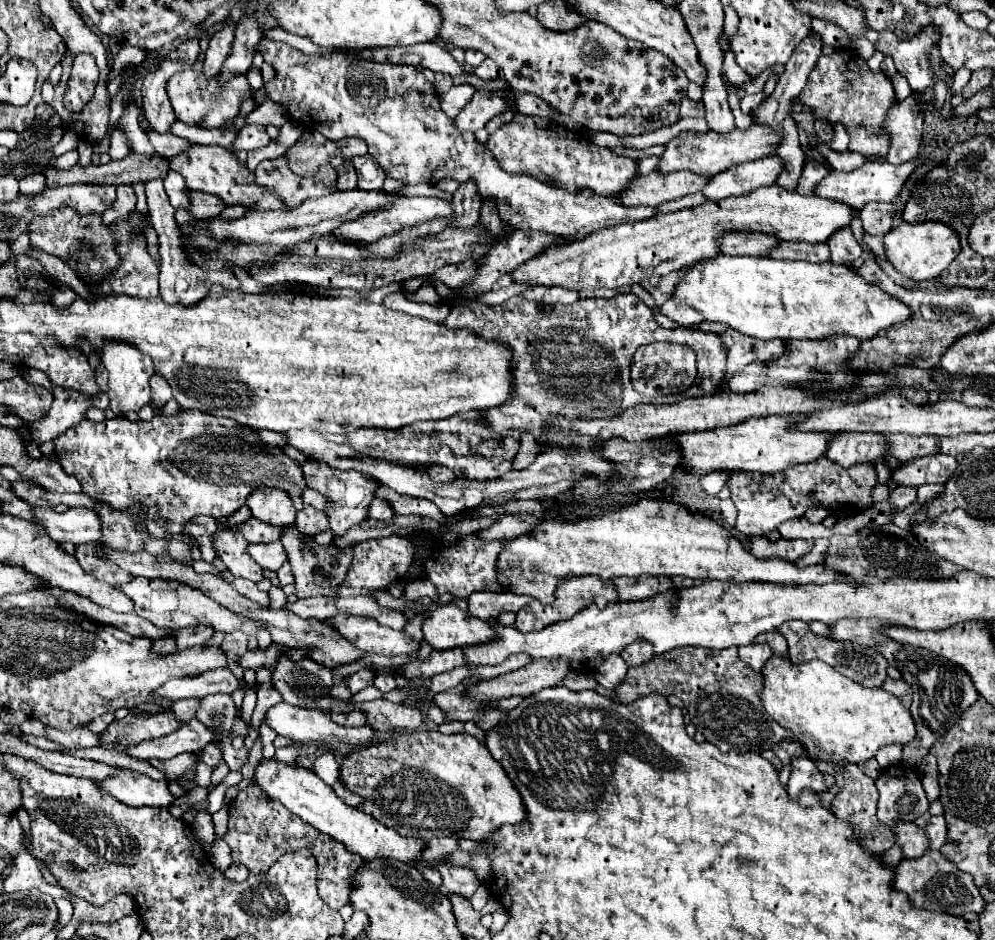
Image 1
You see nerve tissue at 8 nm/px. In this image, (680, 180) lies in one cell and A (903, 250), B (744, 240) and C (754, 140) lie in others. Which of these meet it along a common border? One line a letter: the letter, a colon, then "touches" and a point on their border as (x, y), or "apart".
A: apart
B: apart
C: touches (684, 169)

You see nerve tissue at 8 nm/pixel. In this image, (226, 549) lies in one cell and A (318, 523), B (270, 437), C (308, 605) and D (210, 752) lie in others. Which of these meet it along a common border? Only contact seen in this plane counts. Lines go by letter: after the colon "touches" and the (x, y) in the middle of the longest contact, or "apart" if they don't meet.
A: apart
B: apart
C: apart
D: apart

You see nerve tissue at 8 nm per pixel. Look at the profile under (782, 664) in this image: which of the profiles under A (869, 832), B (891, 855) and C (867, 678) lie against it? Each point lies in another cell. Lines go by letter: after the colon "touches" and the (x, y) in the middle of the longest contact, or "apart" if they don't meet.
A: touches (847, 761)
B: apart
C: touches (835, 669)

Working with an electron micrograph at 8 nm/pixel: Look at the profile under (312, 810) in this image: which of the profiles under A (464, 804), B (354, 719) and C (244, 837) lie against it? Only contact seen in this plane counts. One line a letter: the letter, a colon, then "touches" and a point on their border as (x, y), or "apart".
A: touches (390, 827)
B: apart
C: touches (295, 813)

